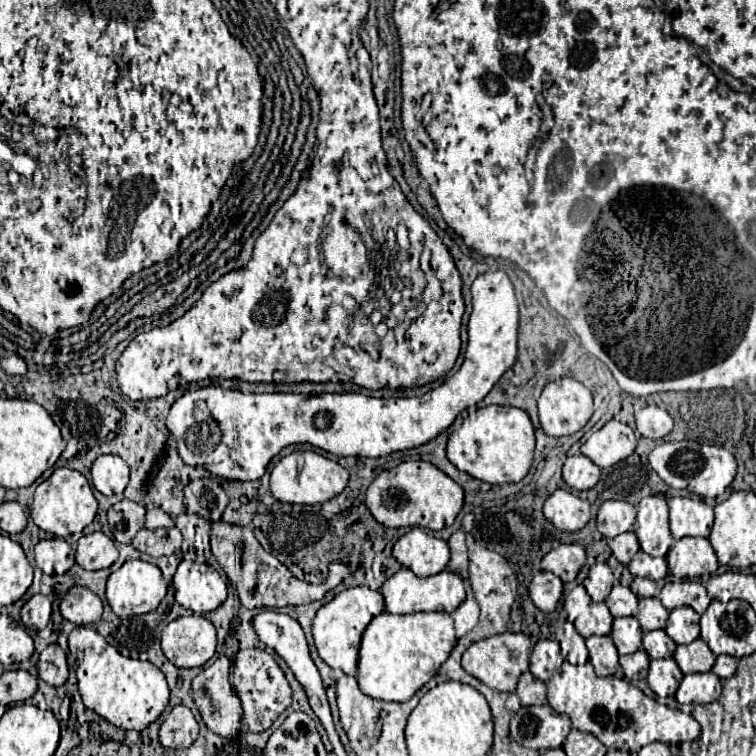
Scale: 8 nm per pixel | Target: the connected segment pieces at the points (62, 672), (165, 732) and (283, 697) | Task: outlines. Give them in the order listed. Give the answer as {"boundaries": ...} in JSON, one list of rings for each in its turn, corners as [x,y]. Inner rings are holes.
{"boundaries":[[[[49,645],[39,655],[37,671],[39,671],[39,679],[43,679],[47,685],[61,687],[67,681],[67,677],[69,677],[65,651],[59,645]]],[[[185,705],[173,707],[173,711],[169,713],[159,731],[161,745],[169,749],[191,747],[197,737],[199,737],[199,723],[195,721],[191,709]]],[[[259,648],[239,650],[233,657],[231,685],[245,707],[245,723],[251,733],[261,733],[273,725],[273,721],[291,705],[291,687],[279,669],[277,661]]]]}

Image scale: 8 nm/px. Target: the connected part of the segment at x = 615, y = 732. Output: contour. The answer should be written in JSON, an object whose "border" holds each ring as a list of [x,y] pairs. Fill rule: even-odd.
{"border":[[[565,661],[559,673],[547,681],[547,695],[549,705],[557,713],[567,713],[575,729],[593,733],[607,749],[615,747],[627,753],[637,753],[641,747],[653,741],[681,743],[693,741],[701,733],[699,723],[691,715],[657,703],[623,679],[597,677],[591,663],[571,665]]]}

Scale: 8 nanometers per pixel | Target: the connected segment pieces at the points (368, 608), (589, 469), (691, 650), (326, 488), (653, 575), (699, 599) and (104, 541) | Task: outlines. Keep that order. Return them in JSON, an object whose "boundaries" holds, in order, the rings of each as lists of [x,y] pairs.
{"boundaries":[[[[353,587],[339,593],[331,603],[323,605],[313,619],[313,637],[319,657],[331,669],[341,669],[345,675],[355,677],[361,635],[371,619],[379,613],[383,613],[383,597],[379,595],[379,591],[373,591],[369,587]]],[[[573,455],[563,465],[563,481],[575,491],[587,491],[597,485],[601,469],[585,455]]],[[[695,639],[689,645],[677,645],[677,651],[673,655],[679,669],[687,673],[707,673],[711,671],[715,663],[715,655],[711,655],[711,649],[703,639]]],[[[297,451],[283,457],[271,473],[271,493],[283,503],[323,503],[337,497],[349,479],[349,471],[337,461],[331,461],[313,451]]],[[[639,551],[629,563],[629,571],[635,577],[647,577],[647,579],[657,581],[657,579],[667,577],[667,561],[665,557],[649,557],[647,553]]],[[[669,581],[659,593],[659,599],[665,609],[673,611],[677,607],[689,605],[693,607],[699,615],[709,607],[711,597],[707,595],[705,587],[695,581]]],[[[97,531],[97,533],[83,535],[79,539],[75,557],[77,557],[79,567],[83,567],[87,571],[99,571],[99,569],[111,567],[117,561],[119,551],[117,551],[113,539],[109,539],[101,531]]]]}

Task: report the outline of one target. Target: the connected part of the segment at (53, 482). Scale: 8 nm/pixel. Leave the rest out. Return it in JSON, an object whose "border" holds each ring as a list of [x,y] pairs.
{"border":[[[67,467],[55,469],[53,475],[35,489],[31,519],[39,529],[47,533],[53,533],[57,537],[79,535],[95,519],[95,513],[97,513],[97,499],[93,497],[91,485],[87,477],[75,469],[67,469]]]}

